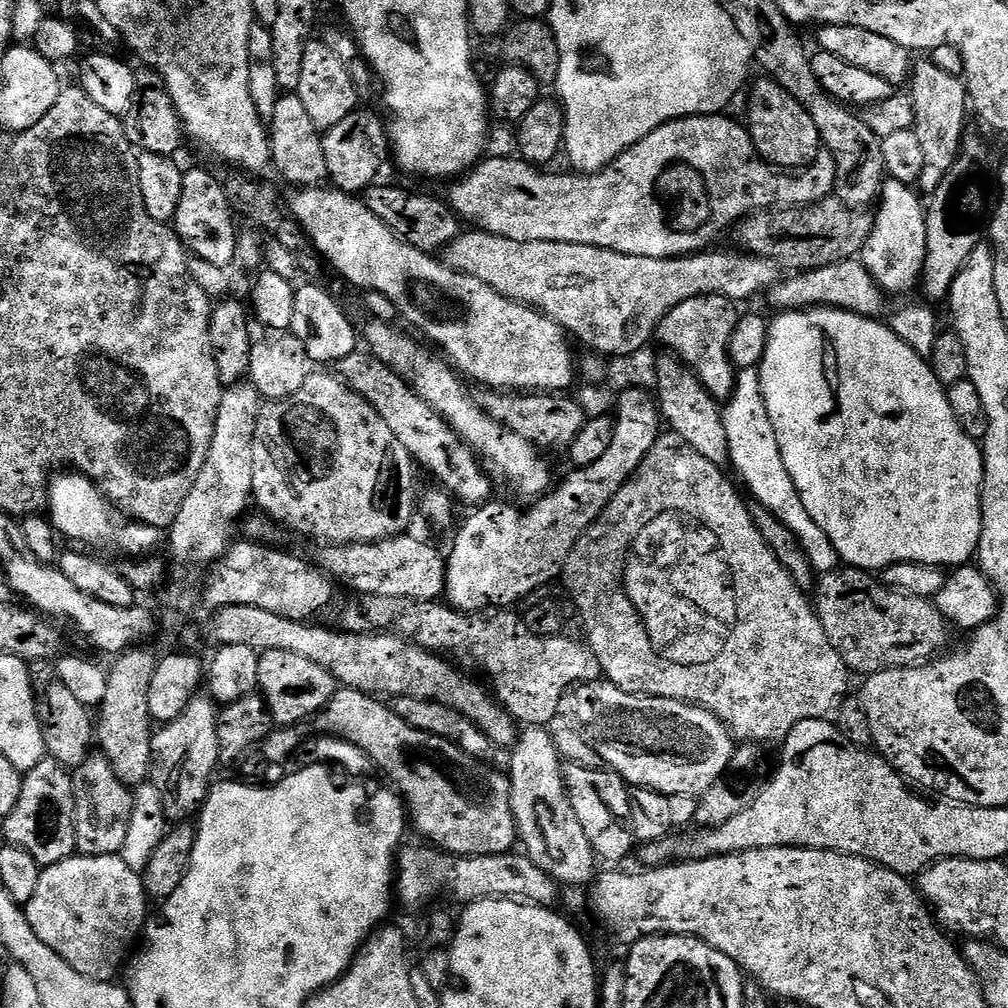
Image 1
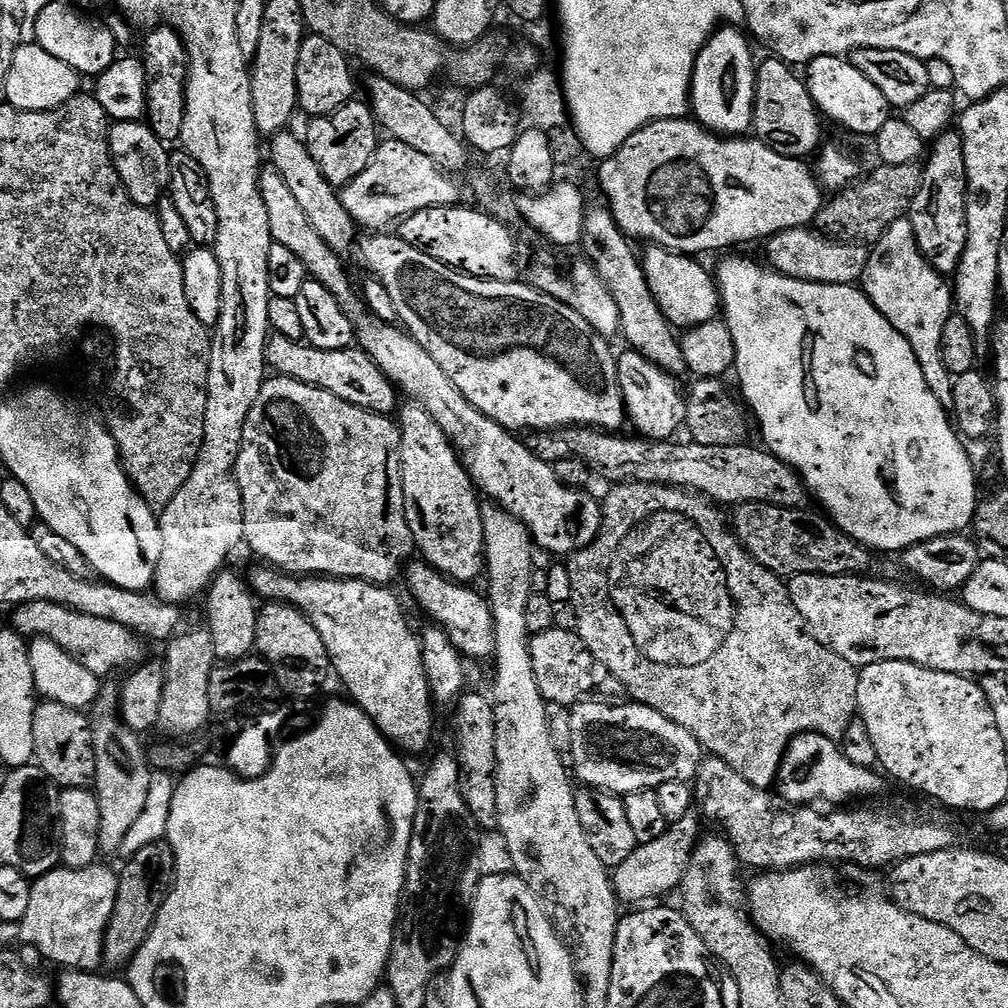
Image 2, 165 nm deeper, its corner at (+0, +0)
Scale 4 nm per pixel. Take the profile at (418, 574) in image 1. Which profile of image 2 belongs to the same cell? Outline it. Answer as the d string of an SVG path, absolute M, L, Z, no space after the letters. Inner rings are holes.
M416 558L407 565L406 580L408 576L408 588L412 591L412 596L428 611L429 616L439 627L443 628L452 637L454 646L461 656L472 660L491 661L496 655L496 638L494 636L494 614L492 607L488 605L487 599L475 592L475 587L467 584L460 584L457 580L451 580L448 576L443 576L434 566L430 566L423 558Z

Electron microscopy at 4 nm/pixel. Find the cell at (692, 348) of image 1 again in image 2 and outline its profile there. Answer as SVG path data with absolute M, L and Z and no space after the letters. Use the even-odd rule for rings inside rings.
M648 246L642 252L644 273L650 286L650 294L654 294L654 302L658 302L658 310L666 314L673 328L687 330L694 326L702 326L702 322L717 319L722 312L722 301L717 281L703 268L699 259L683 256L680 252L671 252L665 248Z

